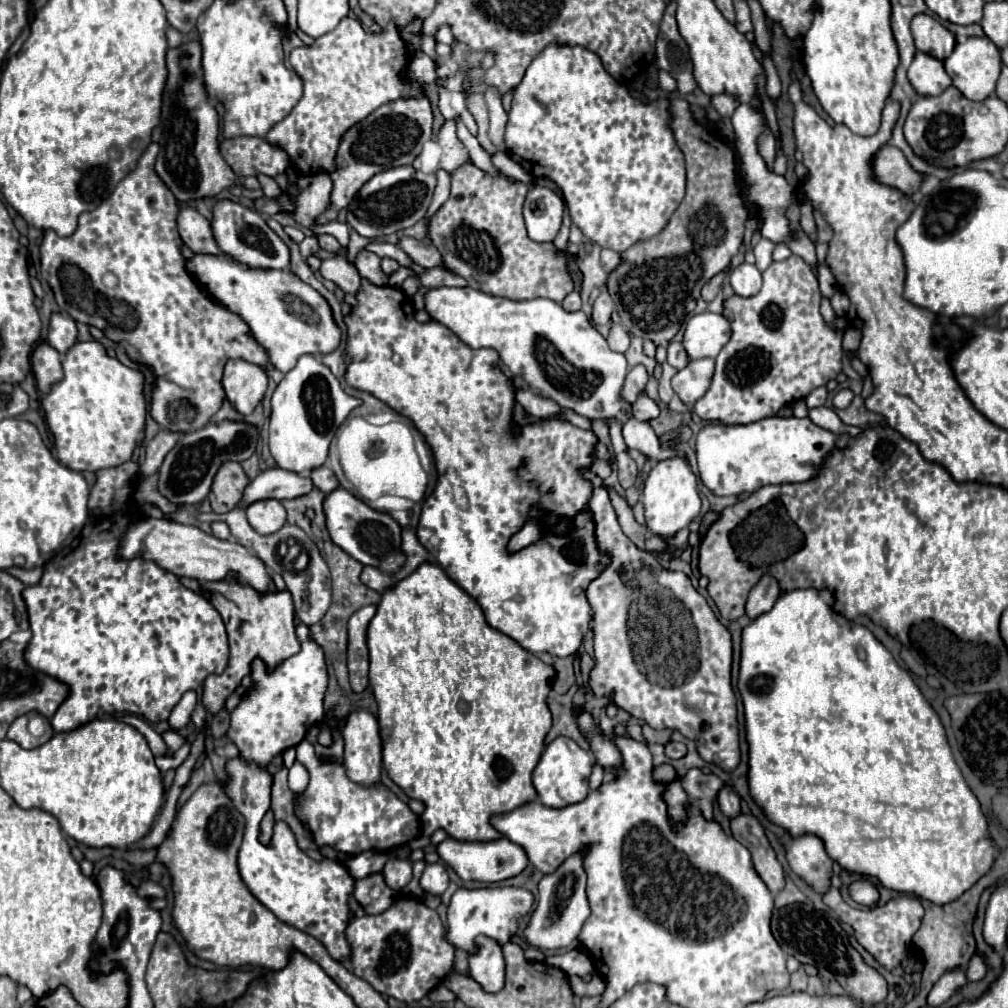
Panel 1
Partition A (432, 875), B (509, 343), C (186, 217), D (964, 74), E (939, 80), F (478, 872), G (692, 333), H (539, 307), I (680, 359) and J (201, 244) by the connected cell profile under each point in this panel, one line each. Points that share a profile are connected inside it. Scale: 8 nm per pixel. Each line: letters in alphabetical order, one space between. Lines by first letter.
A
B H
C J
D
E
F
G
I

